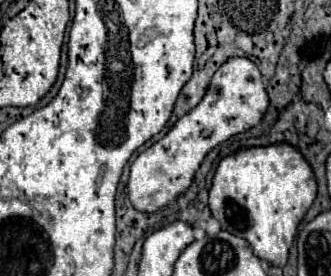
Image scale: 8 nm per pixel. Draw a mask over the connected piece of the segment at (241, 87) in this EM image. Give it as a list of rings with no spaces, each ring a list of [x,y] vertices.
[[[230,58],[214,76],[202,102],[182,116],[174,128],[148,150],[144,150],[130,167],[127,184],[128,196],[134,208],[154,214],[178,200],[194,182],[194,174],[200,168],[204,156],[232,138],[238,132],[246,132],[258,126],[270,106],[262,74],[248,58]]]

